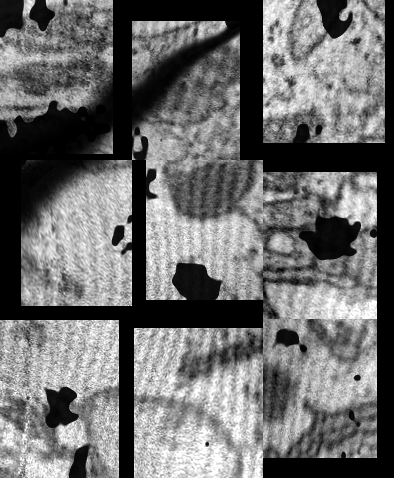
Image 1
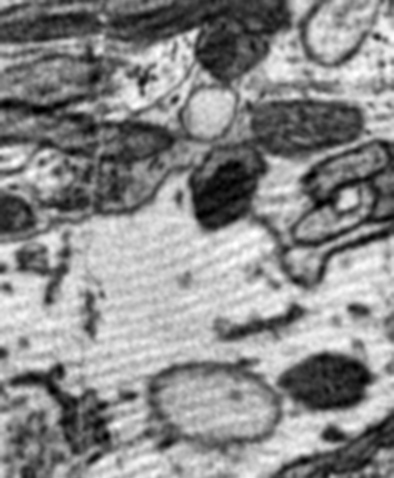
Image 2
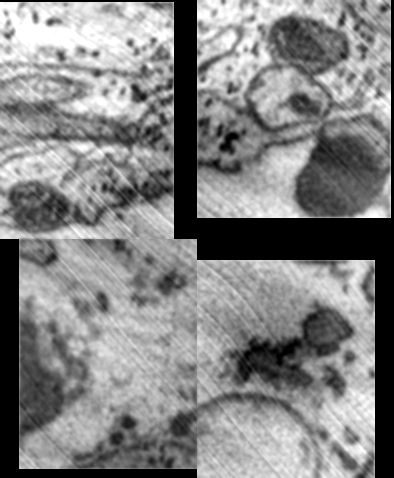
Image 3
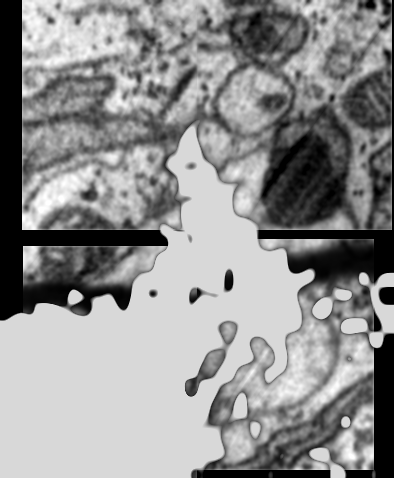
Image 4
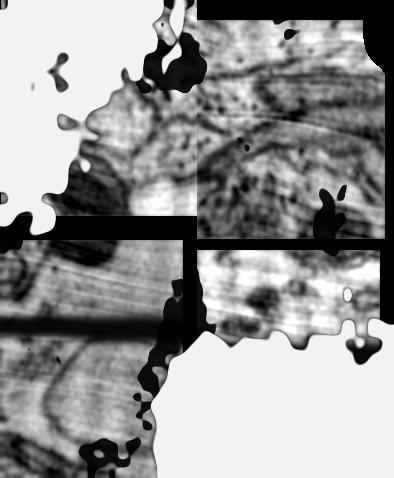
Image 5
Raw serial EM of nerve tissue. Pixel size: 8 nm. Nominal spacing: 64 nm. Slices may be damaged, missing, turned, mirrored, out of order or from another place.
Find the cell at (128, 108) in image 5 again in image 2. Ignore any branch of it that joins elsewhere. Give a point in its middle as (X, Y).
(208, 114)

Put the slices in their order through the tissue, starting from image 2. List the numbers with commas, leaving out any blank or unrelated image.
2, 1, 5, 4, 3

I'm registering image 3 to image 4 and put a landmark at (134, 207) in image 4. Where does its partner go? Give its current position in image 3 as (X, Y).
(94, 192)

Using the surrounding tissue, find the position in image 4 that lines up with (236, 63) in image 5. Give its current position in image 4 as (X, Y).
(133, 40)

